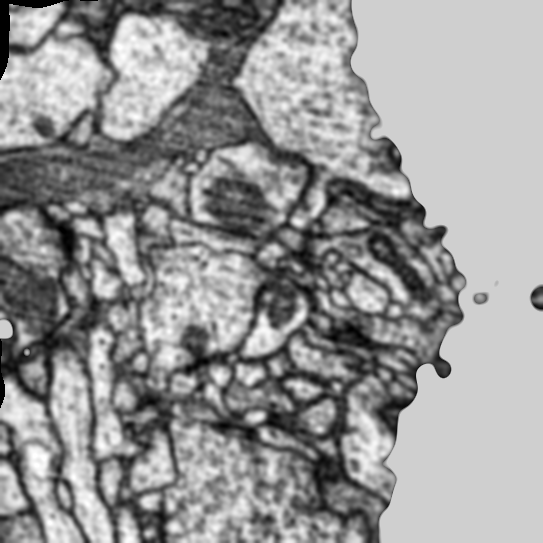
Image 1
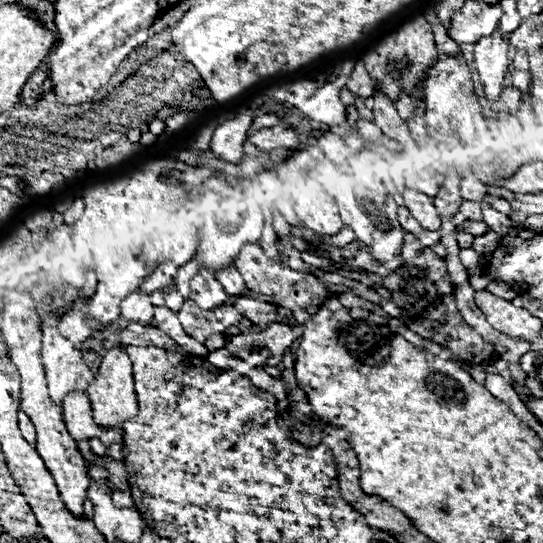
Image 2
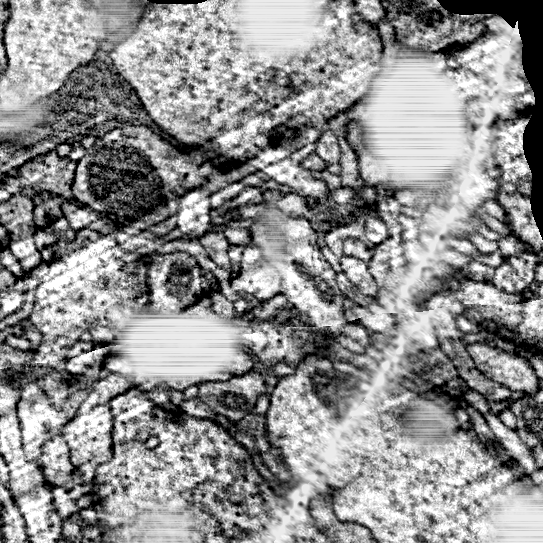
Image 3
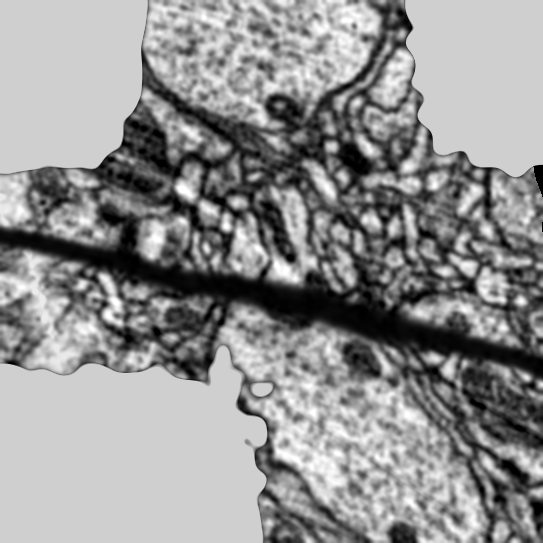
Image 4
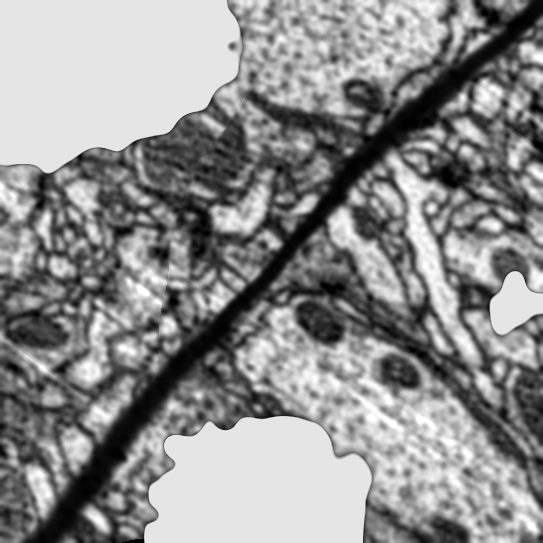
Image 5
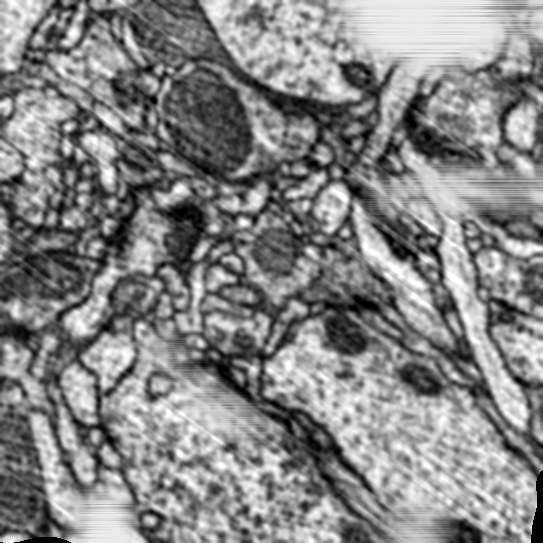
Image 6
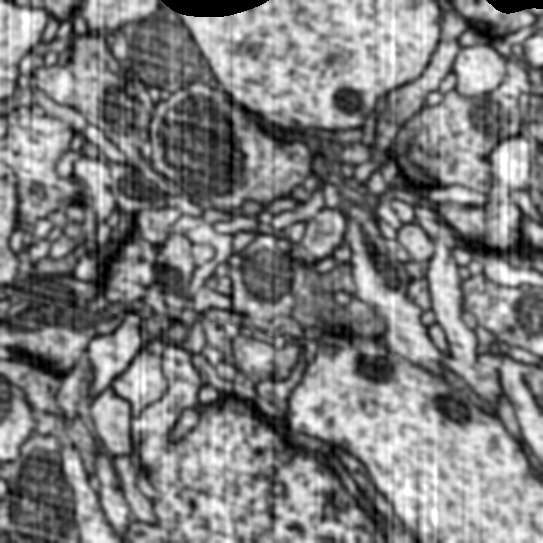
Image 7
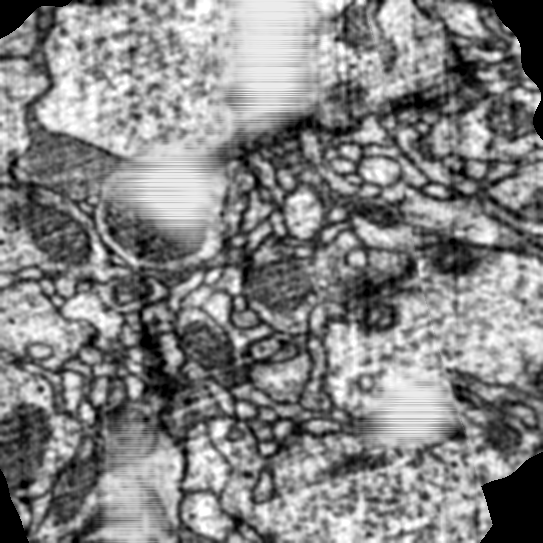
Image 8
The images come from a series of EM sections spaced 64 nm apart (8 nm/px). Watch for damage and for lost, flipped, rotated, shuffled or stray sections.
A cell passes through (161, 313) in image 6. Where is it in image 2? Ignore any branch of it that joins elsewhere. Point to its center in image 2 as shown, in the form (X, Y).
(137, 308)

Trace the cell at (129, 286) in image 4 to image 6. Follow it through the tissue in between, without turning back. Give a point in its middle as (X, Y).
(211, 303)

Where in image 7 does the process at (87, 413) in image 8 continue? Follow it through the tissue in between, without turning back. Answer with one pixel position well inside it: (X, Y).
(41, 250)

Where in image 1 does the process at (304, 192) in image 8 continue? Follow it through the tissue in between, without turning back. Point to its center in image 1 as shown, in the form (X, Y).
(367, 297)

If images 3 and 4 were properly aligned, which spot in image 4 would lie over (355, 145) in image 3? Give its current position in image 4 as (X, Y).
(353, 125)

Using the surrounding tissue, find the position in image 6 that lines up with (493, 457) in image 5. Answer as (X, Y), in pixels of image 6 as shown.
(511, 465)

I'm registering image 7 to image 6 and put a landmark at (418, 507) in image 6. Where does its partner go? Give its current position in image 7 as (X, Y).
(447, 539)

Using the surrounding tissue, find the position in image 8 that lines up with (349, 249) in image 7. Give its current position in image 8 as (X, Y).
(331, 217)

